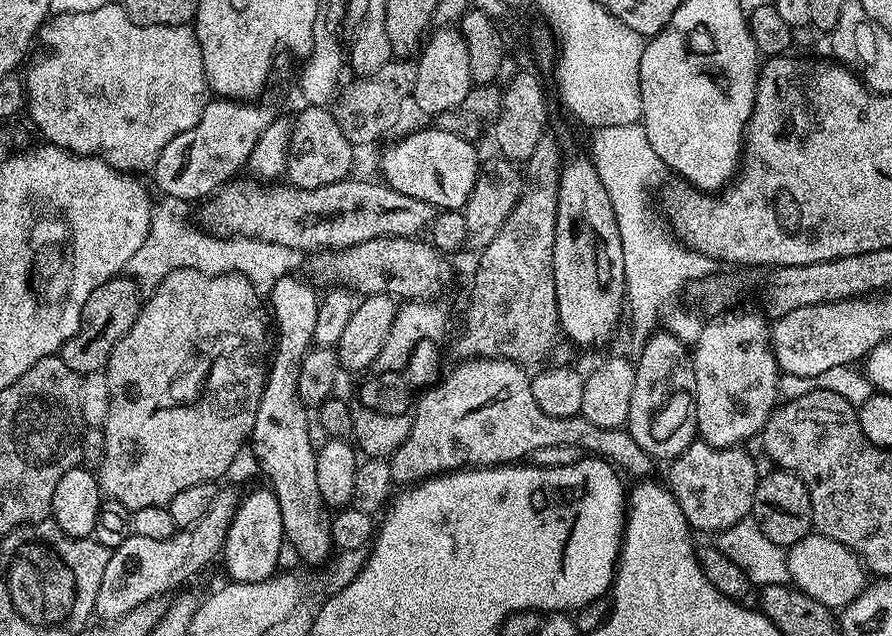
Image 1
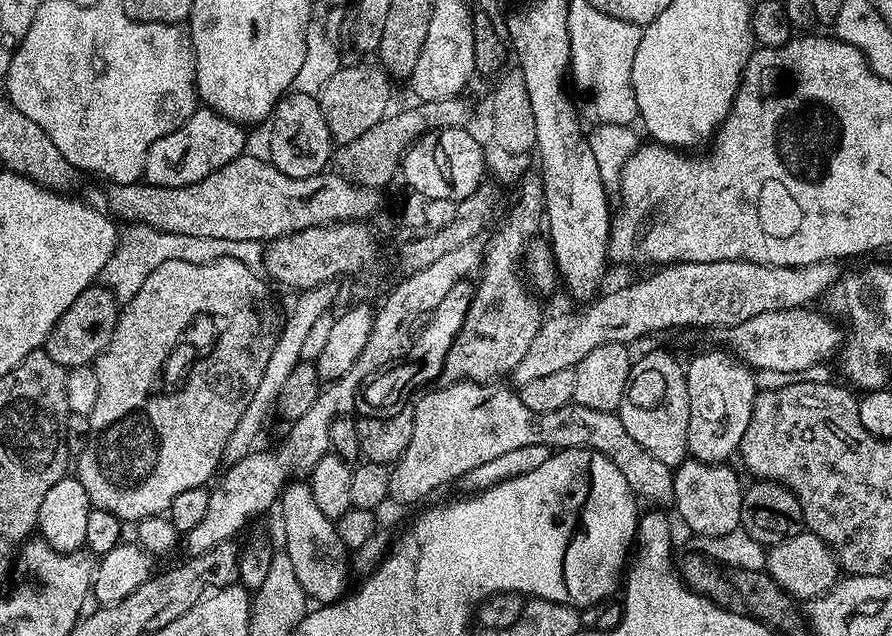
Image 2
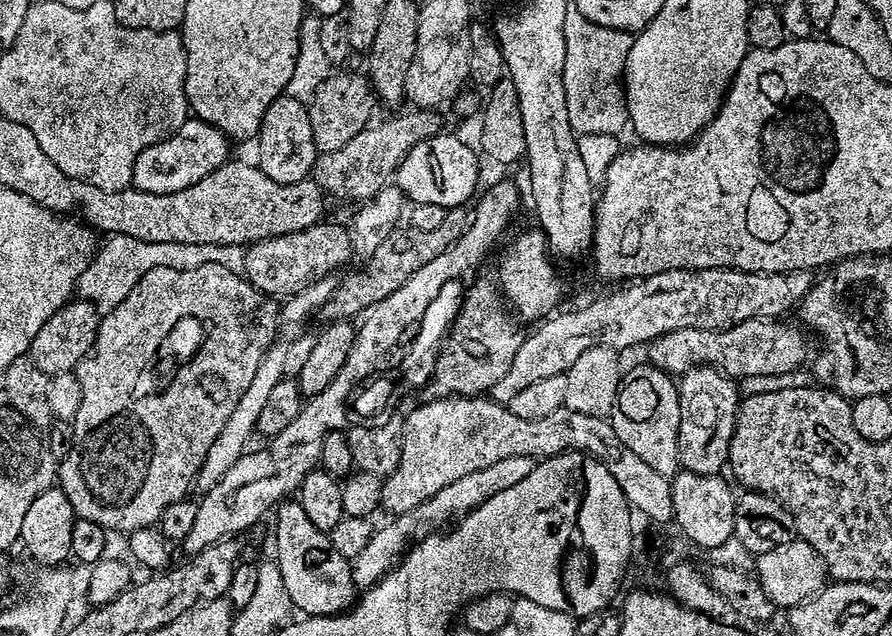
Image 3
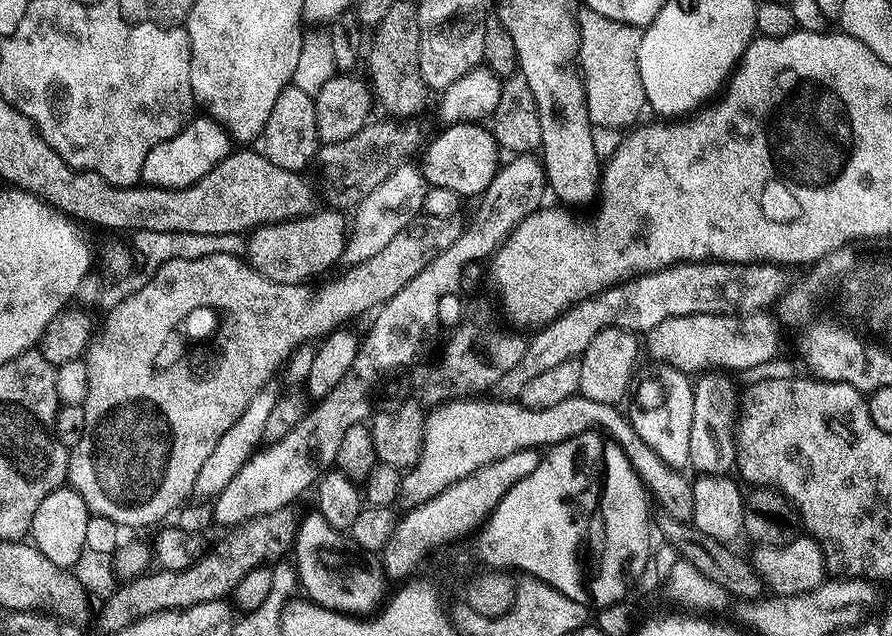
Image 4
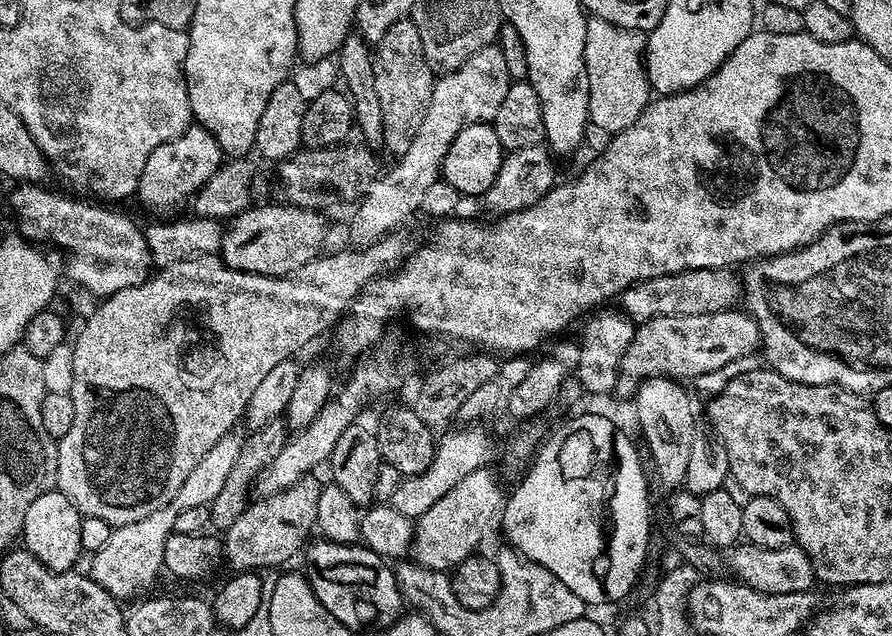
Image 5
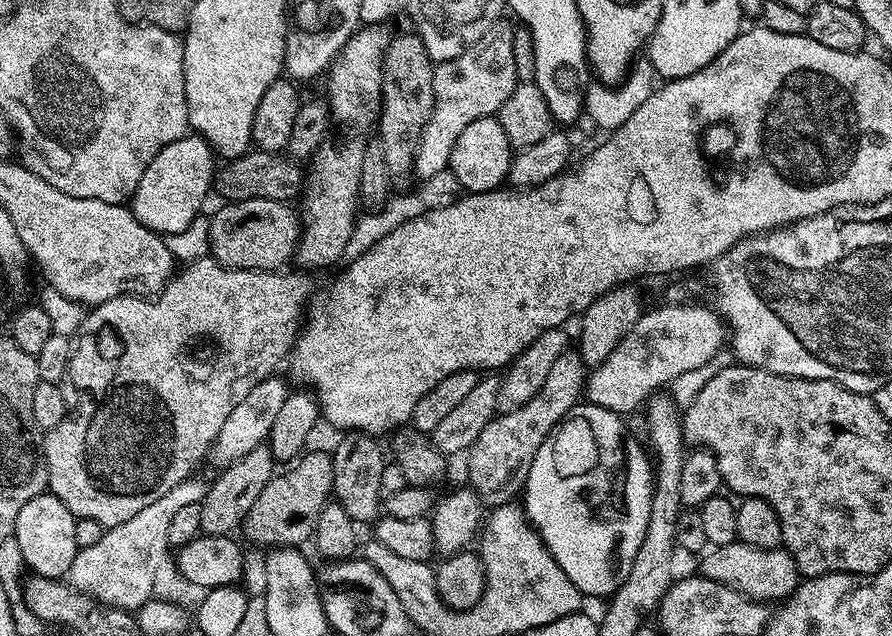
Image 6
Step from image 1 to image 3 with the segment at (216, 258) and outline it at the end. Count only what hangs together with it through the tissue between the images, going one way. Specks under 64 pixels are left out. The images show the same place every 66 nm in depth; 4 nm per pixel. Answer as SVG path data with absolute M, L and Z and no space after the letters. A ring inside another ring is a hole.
M111 233L106 239L106 244L93 255L89 264L79 276L77 284L77 295L81 299L93 302L106 300L108 304L122 302L130 290L144 277L150 270L159 265L176 263L179 268L193 268L215 263L215 245L208 243L189 241L163 241L148 240L133 233Z

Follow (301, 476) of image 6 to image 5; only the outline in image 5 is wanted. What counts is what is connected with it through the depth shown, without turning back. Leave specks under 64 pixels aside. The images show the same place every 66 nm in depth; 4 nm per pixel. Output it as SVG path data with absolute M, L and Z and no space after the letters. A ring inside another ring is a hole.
M303 476L294 486L278 494L253 499L248 508L238 514L234 526L223 529L224 560L233 573L253 572L260 568L276 568L296 556L309 543L308 535L314 532L320 513L320 484L316 476Z

